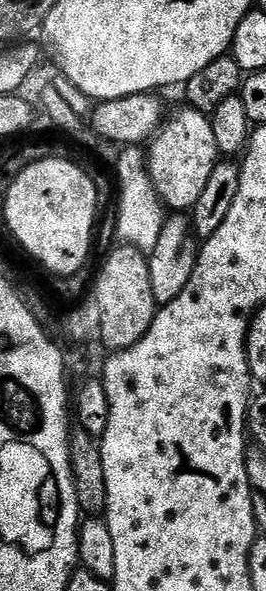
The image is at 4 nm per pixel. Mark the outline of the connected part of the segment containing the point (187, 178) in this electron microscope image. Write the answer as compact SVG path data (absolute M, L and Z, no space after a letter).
M189 107L174 118L163 120L148 145L146 168L156 187L163 206L170 211L190 211L200 199L212 171L218 165L220 154L216 147L216 135L212 135L212 123L207 114Z

